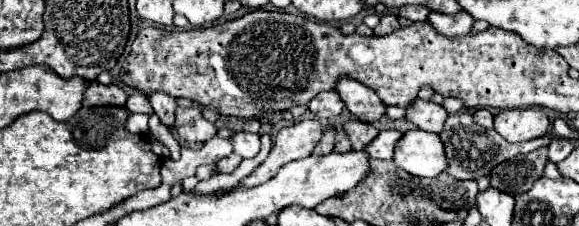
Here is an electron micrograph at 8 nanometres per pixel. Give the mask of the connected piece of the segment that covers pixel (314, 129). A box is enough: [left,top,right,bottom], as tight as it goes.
[242,119,326,187]

